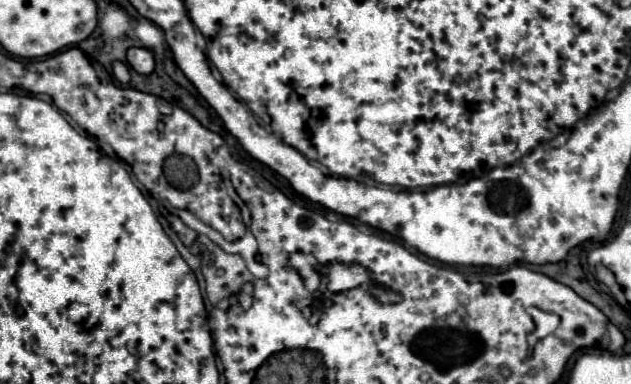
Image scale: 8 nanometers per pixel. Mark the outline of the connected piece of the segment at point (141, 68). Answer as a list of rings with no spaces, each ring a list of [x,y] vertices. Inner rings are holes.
[[[131,47],[127,51],[127,63],[141,75],[149,75],[153,71],[153,67],[155,67],[151,51],[145,49],[145,47]]]

